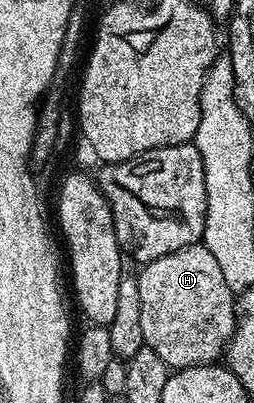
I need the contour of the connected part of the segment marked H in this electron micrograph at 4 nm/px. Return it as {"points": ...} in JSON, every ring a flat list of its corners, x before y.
{"points":[[201,244,186,246,146,263,140,270,137,277,144,346,157,352,172,371,218,363,235,335,237,298,225,284,213,252]]}

